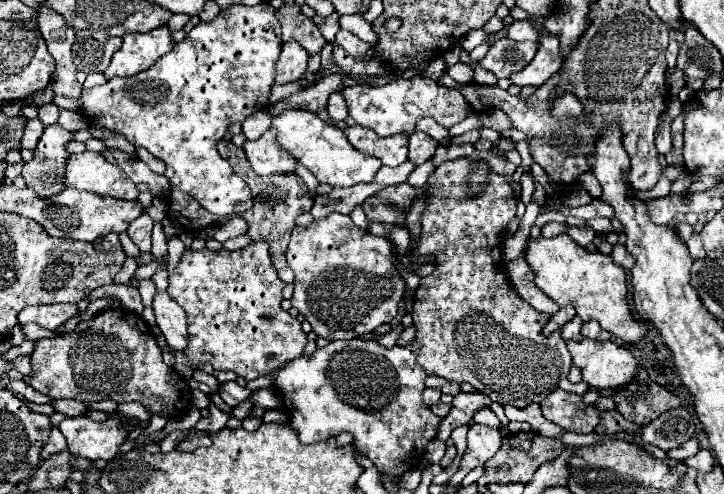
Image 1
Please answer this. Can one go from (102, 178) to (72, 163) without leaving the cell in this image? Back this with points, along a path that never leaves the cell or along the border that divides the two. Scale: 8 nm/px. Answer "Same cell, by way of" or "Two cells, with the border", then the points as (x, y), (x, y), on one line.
Same cell, by way of (87, 170)

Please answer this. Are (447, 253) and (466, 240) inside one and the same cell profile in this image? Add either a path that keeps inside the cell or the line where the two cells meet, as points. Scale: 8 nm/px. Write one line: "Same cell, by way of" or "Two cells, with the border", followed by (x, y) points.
Same cell, by way of (450, 249)

